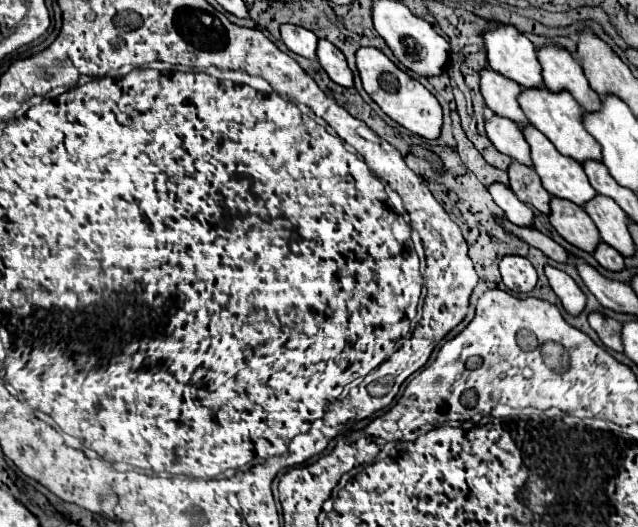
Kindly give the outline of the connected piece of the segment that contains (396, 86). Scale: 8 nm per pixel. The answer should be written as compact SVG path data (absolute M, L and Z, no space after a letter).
M361 48L357 50L357 68L363 80L365 92L375 100L375 104L397 124L407 128L409 132L423 136L427 140L435 140L441 134L443 116L437 98L411 74L399 70L381 50L377 48Z

